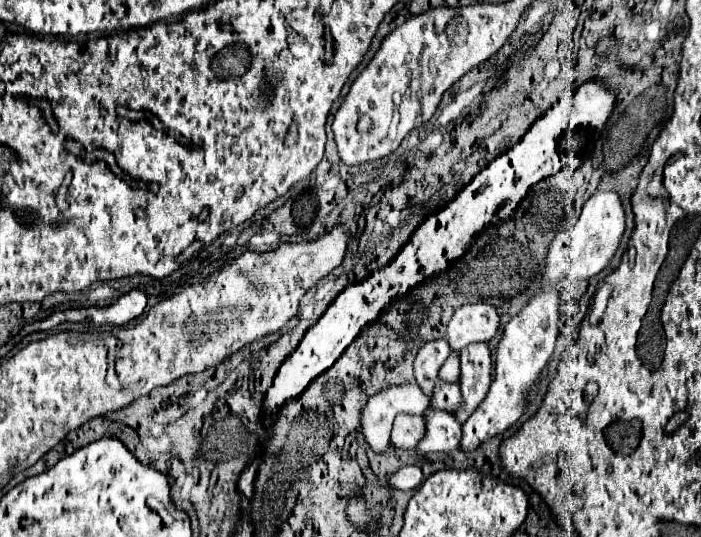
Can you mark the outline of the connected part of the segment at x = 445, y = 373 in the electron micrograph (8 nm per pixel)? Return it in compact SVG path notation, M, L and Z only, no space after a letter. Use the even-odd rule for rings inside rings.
M451 356L451 360L447 360L447 364L442 366L438 374L438 380L460 382L459 362L457 362L455 356Z

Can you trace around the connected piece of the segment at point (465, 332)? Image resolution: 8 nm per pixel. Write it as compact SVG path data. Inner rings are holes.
M487 302L463 304L455 310L449 328L447 340L455 350L461 350L473 342L487 342L499 332L499 314Z

